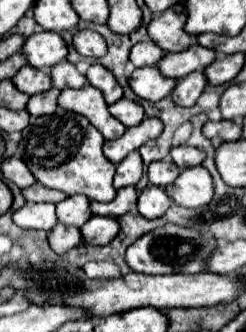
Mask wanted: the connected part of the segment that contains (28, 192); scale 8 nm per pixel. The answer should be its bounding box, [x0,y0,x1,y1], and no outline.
[22,183,66,203]

